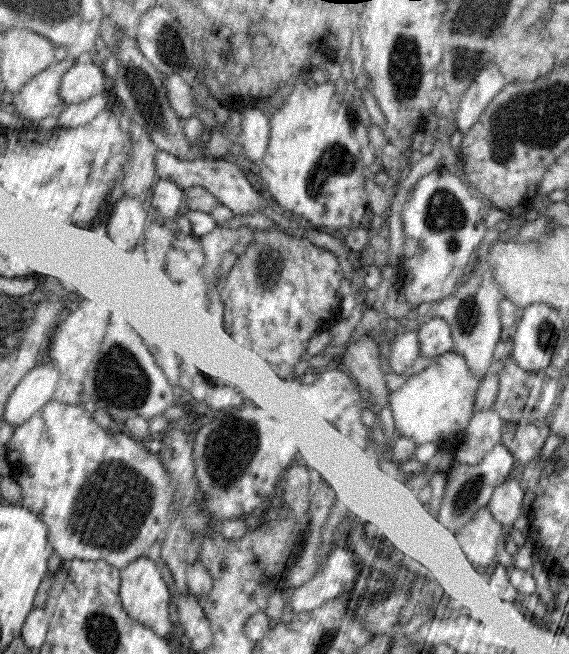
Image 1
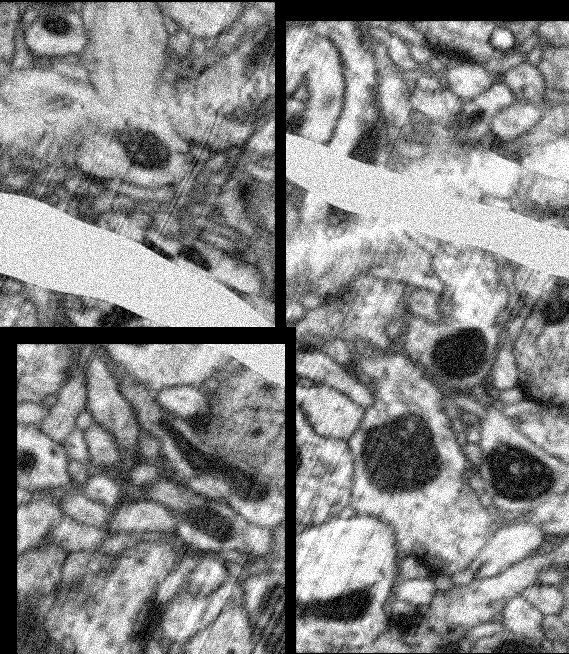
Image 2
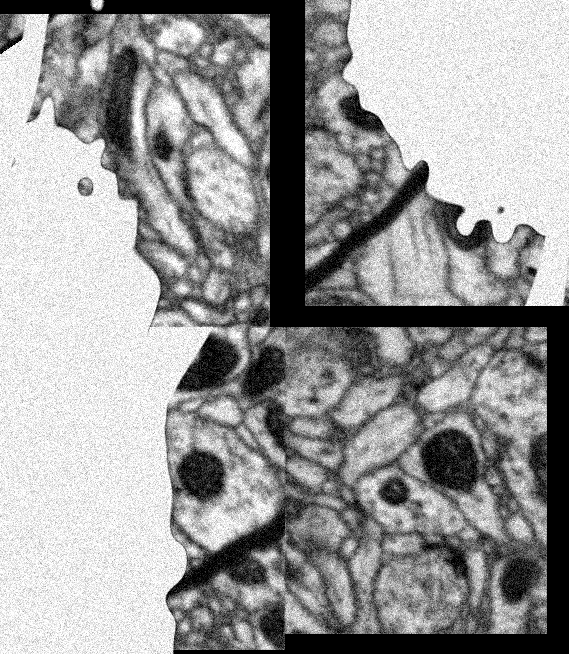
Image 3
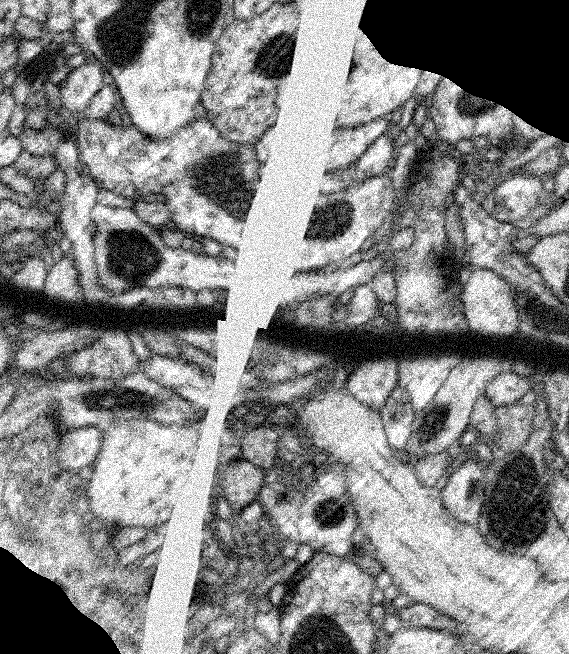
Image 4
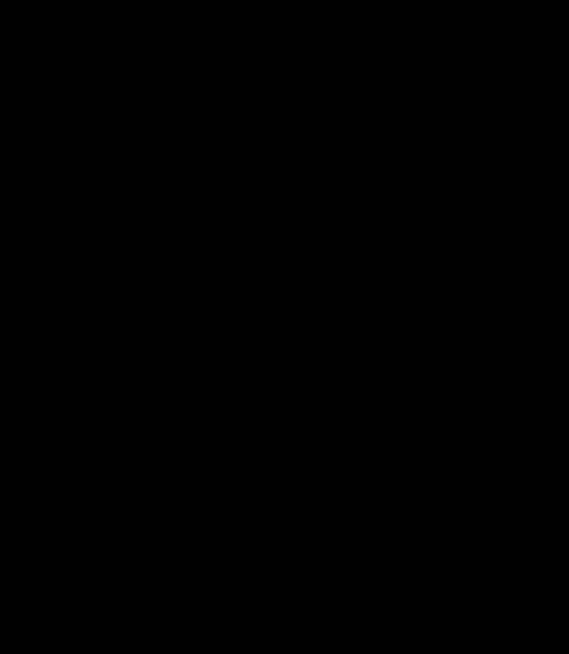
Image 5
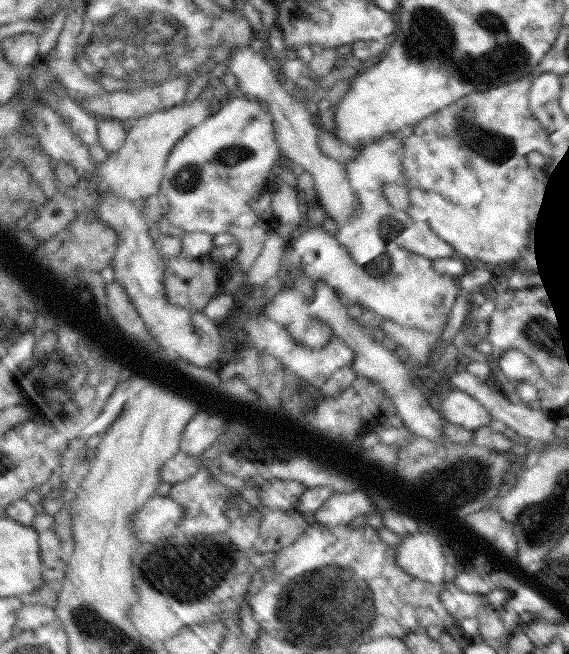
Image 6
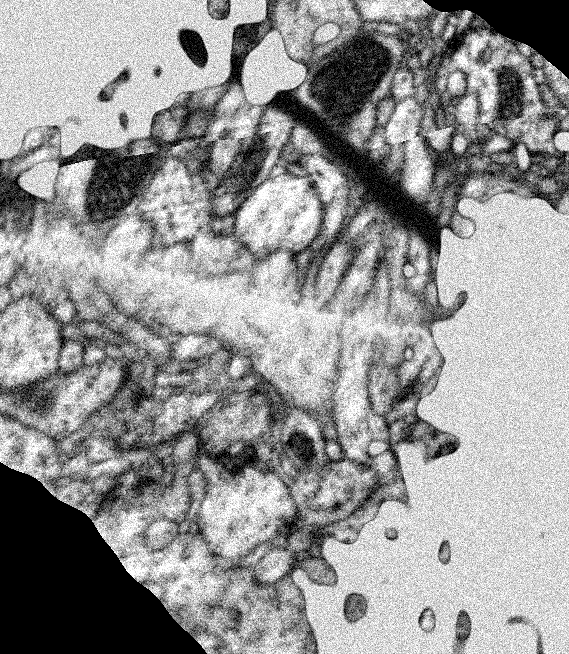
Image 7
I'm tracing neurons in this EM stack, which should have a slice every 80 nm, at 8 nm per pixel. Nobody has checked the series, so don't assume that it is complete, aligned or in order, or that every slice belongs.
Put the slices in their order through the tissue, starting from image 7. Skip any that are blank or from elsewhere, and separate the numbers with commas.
7, 6, 4, 3, 2, 1

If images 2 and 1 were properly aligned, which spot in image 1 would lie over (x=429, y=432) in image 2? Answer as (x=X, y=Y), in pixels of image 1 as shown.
(x=148, y=475)

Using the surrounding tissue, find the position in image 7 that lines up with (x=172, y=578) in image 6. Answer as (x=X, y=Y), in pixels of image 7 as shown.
(x=111, y=177)

